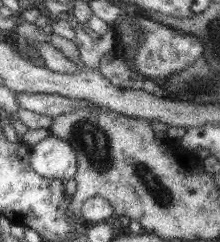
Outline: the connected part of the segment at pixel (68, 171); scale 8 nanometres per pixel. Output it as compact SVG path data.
M50 135L30 150L29 166L39 176L66 183L76 175L77 154L65 140Z

